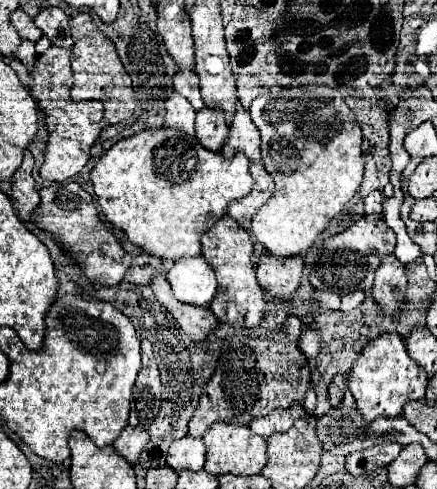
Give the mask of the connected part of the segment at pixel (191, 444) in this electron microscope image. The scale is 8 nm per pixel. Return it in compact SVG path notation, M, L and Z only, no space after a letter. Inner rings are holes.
M183 436L169 446L167 464L177 472L181 470L197 472L203 468L203 462L205 462L205 444L201 438Z

